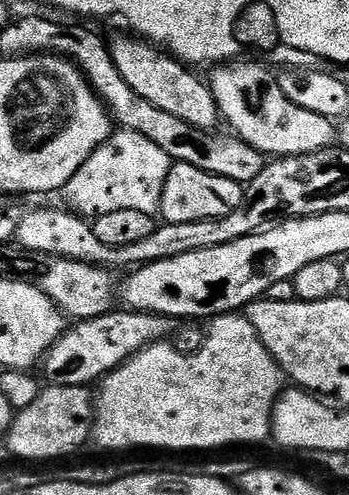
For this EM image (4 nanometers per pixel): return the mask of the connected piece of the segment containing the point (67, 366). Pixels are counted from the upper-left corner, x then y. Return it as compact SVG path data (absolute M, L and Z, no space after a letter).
M115 308L108 311L104 316L75 321L56 340L56 344L52 344L52 348L47 352L46 357L42 359L40 371L42 370L43 375L41 374L41 377L43 379L46 377L45 381L52 386L74 385L89 387L90 382L94 382L93 384L101 383L106 375L123 366L136 352L140 352L146 346L151 346L153 342L163 341L167 337L166 333L169 332L170 326L172 326L172 322L169 318L129 308Z

